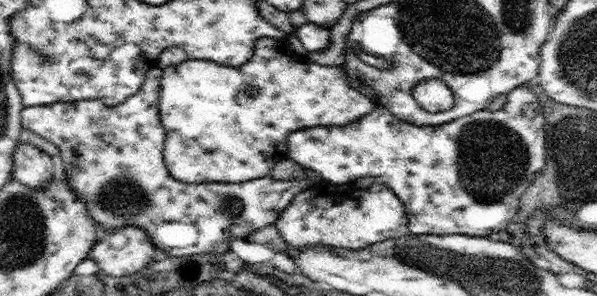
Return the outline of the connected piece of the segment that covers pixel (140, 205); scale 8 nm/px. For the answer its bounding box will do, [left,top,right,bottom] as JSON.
[21,66,320,256]

